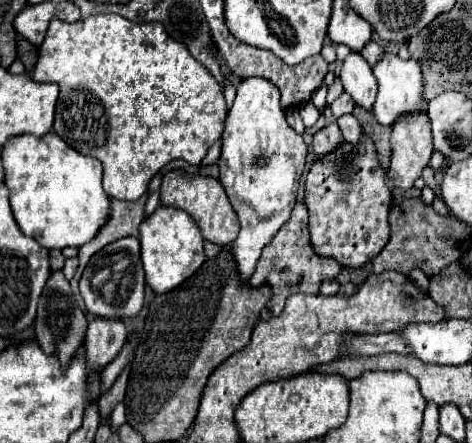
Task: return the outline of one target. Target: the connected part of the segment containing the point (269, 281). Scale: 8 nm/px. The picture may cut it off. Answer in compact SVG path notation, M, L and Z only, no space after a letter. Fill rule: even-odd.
M296 203L290 219L282 225L282 229L276 233L276 237L264 247L262 257L256 265L256 271L250 279L250 287L268 285L272 289L272 299L266 303L264 311L260 313L262 319L270 319L282 313L284 303L288 295L292 293L318 293L320 281L328 277L336 277L340 273L340 265L330 259L318 255L310 245L310 233L308 233L308 211L304 203Z

